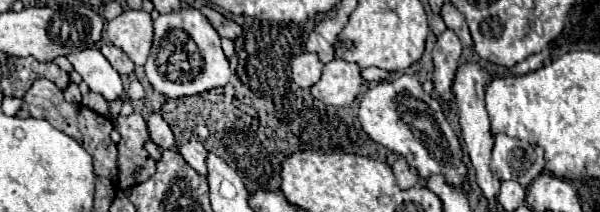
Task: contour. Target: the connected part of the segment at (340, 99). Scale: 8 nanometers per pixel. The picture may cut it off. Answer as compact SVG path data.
M331 60L325 64L321 80L311 88L311 94L331 106L349 106L361 92L363 78L357 64Z

